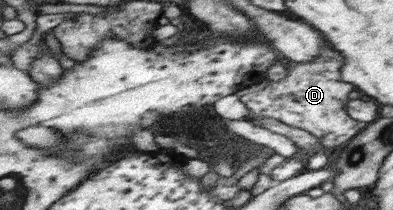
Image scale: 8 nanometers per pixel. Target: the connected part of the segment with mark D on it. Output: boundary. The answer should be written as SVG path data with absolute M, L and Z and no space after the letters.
M326 47L316 63L288 63L286 79L278 81L274 85L266 85L266 89L246 89L246 95L242 101L250 107L250 117L256 126L263 125L265 119L278 119L313 133L319 137L323 145L328 147L340 147L344 143L354 139L362 129L366 129L366 123L360 123L352 118L347 111L350 103L350 93L356 89L352 83L342 81L342 67L344 57Z

